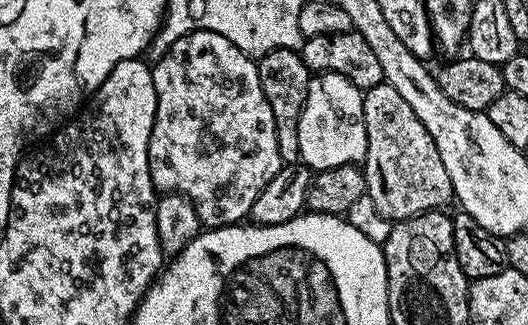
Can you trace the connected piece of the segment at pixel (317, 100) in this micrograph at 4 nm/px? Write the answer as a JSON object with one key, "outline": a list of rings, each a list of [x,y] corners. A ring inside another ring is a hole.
{"outline":[[[320,73],[311,76],[308,95],[300,115],[300,161],[311,170],[358,165],[366,160],[366,124],[363,90],[356,88],[344,75]]]}

